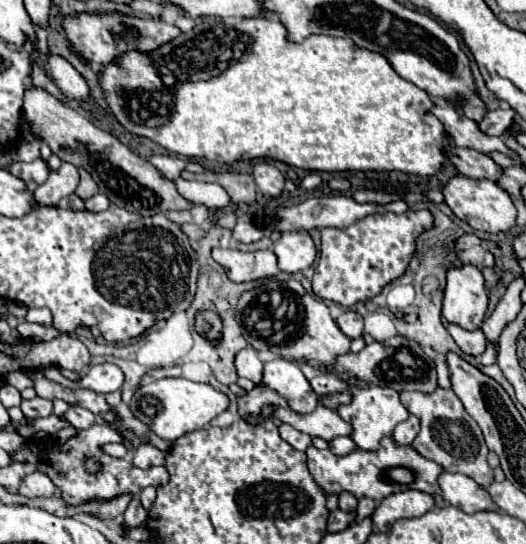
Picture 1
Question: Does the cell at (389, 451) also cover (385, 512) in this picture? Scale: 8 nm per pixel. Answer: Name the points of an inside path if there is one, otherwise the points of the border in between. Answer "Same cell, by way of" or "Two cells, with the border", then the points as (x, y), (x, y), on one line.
Two cells, with the border (377, 502), (394, 493), (407, 491), (408, 489), (436, 496)

